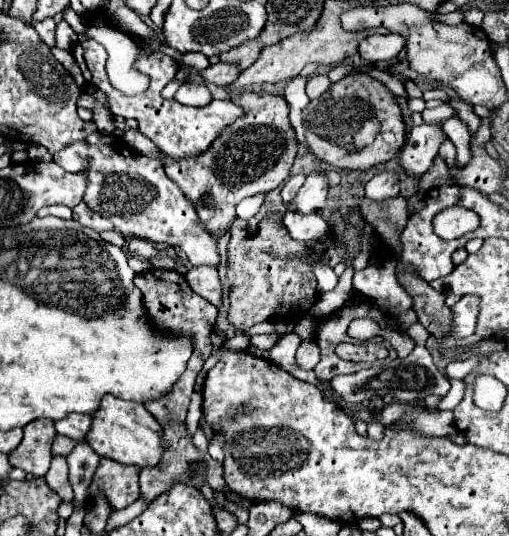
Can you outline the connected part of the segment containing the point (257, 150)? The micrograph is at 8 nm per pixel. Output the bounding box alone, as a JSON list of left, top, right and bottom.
[119,90,299,238]

